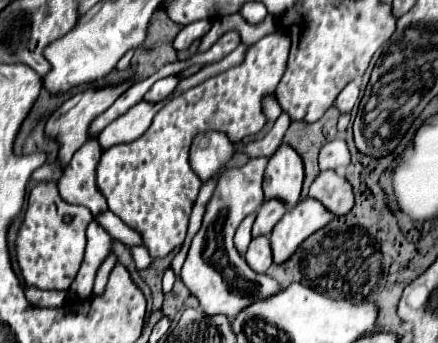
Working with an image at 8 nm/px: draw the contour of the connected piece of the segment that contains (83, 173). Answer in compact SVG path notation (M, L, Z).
M87 140L63 168L63 176L57 182L59 194L69 204L81 204L99 216L107 210L105 198L95 190L95 166L99 164L101 146L97 140Z

